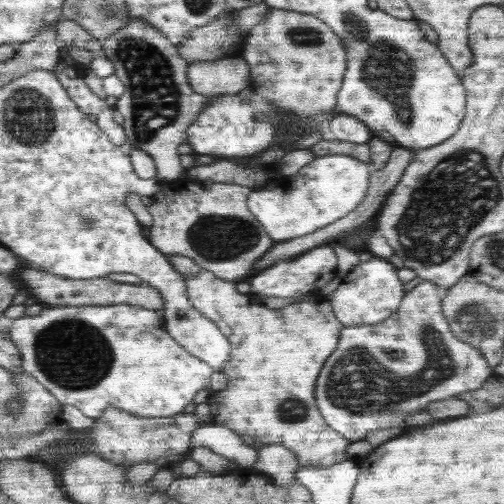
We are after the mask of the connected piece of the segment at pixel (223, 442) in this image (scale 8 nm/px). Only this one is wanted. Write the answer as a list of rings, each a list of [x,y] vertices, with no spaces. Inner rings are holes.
[[[208,422],[192,432],[191,448],[204,446],[228,460],[234,460],[238,467],[251,468],[258,460],[258,451],[244,442],[243,436],[227,426]]]

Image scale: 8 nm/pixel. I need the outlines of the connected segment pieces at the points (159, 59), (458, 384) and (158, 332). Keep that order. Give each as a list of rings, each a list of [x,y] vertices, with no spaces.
[[[142,20],[128,23],[122,30],[103,40],[102,44],[106,58],[114,64],[114,75],[118,75],[125,86],[125,91],[117,98],[114,109],[124,117],[122,128],[124,128],[126,142],[132,148],[145,150],[148,155],[153,156],[156,177],[160,181],[176,181],[179,177],[184,177],[186,170],[180,165],[181,156],[178,147],[187,140],[188,128],[200,112],[206,110],[206,107],[211,104],[212,97],[196,93],[192,89],[186,75],[188,63],[180,56],[177,47],[160,30],[144,24]]]
[[[424,280],[406,291],[398,310],[386,320],[371,325],[344,327],[337,348],[326,358],[314,388],[316,405],[327,425],[351,441],[364,439],[368,432],[404,426],[402,422],[424,410],[430,402],[478,390],[495,372],[478,347],[459,340],[442,313],[444,287]]]
[[[86,305],[45,306],[36,316],[14,320],[9,332],[13,346],[22,356],[22,368],[62,404],[76,406],[82,414],[97,419],[108,407],[142,417],[170,417],[182,412],[200,392],[210,387],[214,370],[206,361],[184,350],[169,335],[160,311],[140,306]]]

